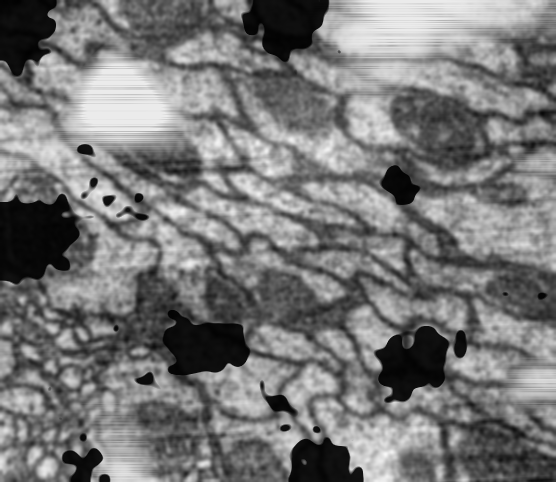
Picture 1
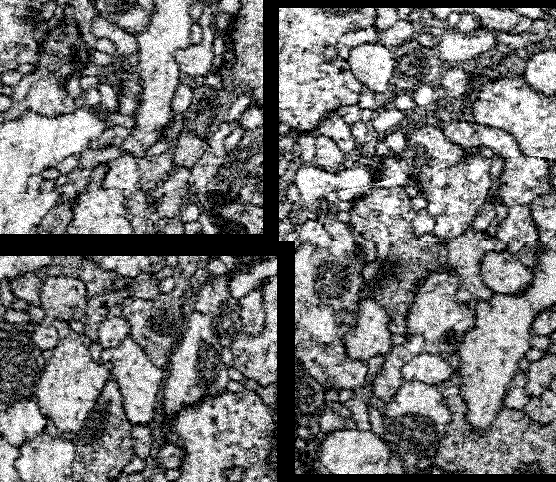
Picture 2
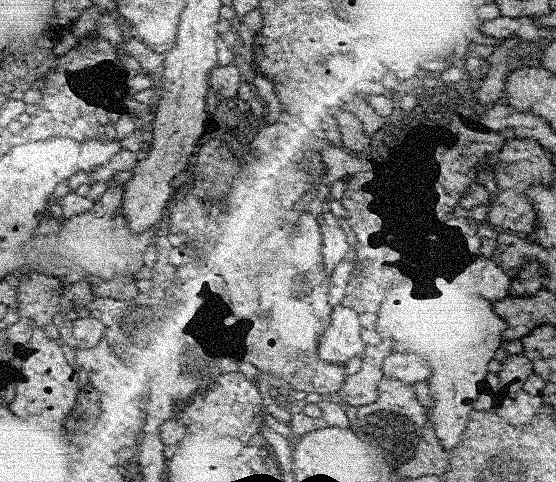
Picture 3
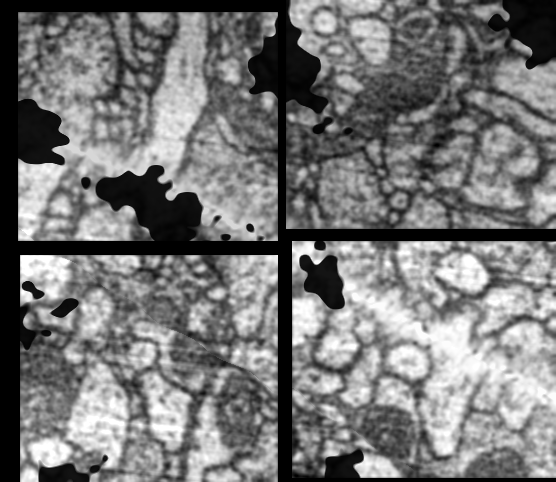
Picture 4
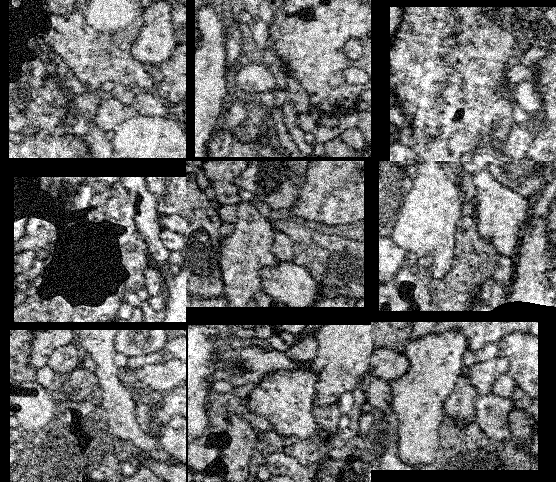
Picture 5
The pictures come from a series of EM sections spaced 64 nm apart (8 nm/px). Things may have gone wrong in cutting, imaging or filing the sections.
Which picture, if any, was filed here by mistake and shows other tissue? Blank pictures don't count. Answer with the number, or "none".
1

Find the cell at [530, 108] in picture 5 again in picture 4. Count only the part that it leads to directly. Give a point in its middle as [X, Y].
[299, 203]

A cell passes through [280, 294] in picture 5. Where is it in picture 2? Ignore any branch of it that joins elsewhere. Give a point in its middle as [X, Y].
[504, 274]

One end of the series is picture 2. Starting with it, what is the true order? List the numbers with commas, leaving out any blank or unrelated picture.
2, 3, 4, 5

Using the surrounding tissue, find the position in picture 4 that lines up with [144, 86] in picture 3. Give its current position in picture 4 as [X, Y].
[142, 69]

